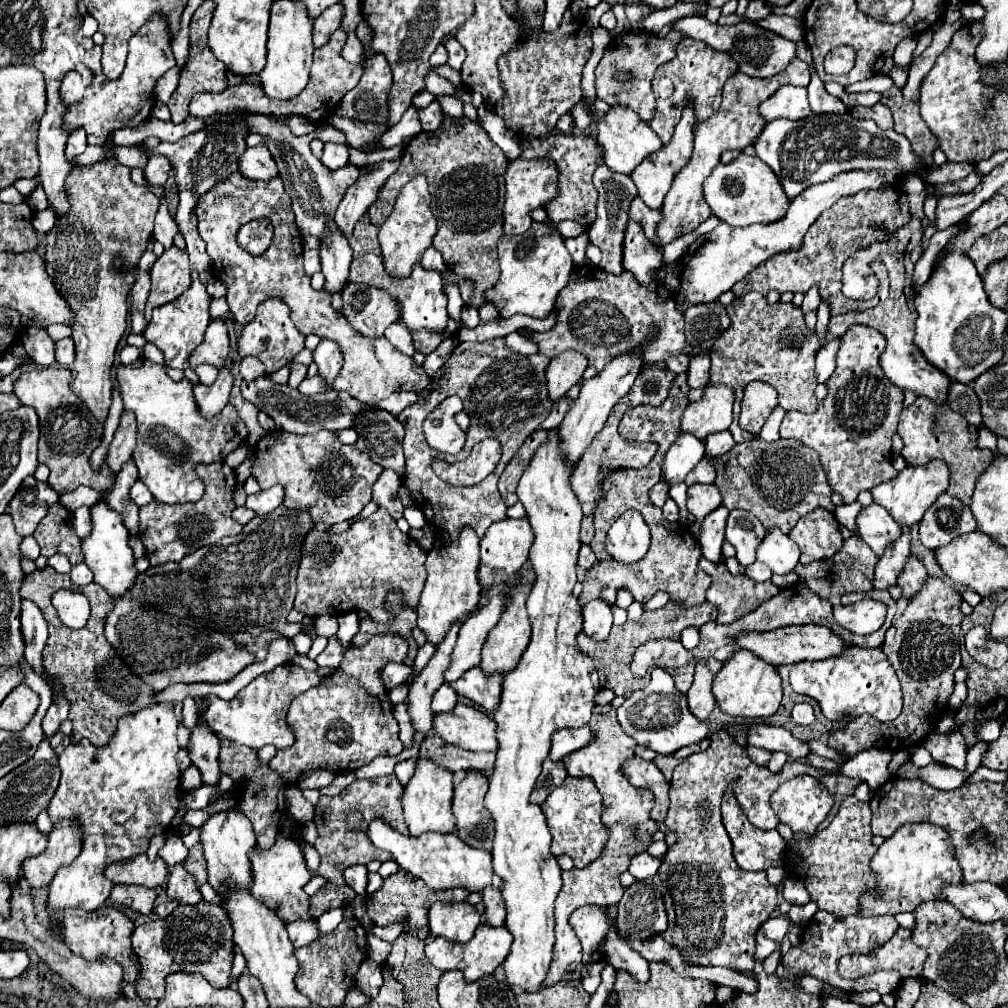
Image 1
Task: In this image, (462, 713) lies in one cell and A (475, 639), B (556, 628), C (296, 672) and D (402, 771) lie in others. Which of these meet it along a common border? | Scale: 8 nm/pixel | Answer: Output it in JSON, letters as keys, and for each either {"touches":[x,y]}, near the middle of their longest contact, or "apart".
{"A":"apart","B":{"touches":[496,732]},"C":"apart","D":"apart"}

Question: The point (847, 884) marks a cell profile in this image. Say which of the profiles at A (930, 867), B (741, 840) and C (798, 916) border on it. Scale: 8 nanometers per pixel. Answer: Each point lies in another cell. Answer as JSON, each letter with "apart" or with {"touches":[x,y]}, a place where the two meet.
{"A":{"touches":[875,880]},"B":{"touches":[785,855]},"C":{"touches":[815,904]}}

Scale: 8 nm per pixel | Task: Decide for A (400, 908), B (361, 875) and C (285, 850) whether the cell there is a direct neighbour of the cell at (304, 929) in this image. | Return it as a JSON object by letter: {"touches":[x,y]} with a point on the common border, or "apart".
{"A":"apart","B":"apart","C":{"touches":[298,920]}}

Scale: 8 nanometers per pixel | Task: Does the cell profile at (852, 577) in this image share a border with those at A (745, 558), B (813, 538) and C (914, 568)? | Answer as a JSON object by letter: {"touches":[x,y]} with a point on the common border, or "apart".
{"A":"apart","B":{"touches":[824,558]},"C":"apart"}

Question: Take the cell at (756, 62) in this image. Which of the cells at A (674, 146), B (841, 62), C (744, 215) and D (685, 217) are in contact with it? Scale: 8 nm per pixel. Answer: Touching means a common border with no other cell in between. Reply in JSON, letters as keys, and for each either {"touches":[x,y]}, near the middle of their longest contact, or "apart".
{"A":"apart","B":"apart","C":"apart","D":{"touches":[768,76]}}

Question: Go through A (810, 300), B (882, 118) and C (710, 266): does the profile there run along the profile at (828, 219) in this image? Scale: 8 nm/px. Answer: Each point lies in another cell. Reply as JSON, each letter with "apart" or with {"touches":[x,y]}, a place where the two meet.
{"A":{"touches":[817,289]},"B":"apart","C":{"touches":[807,230]}}

